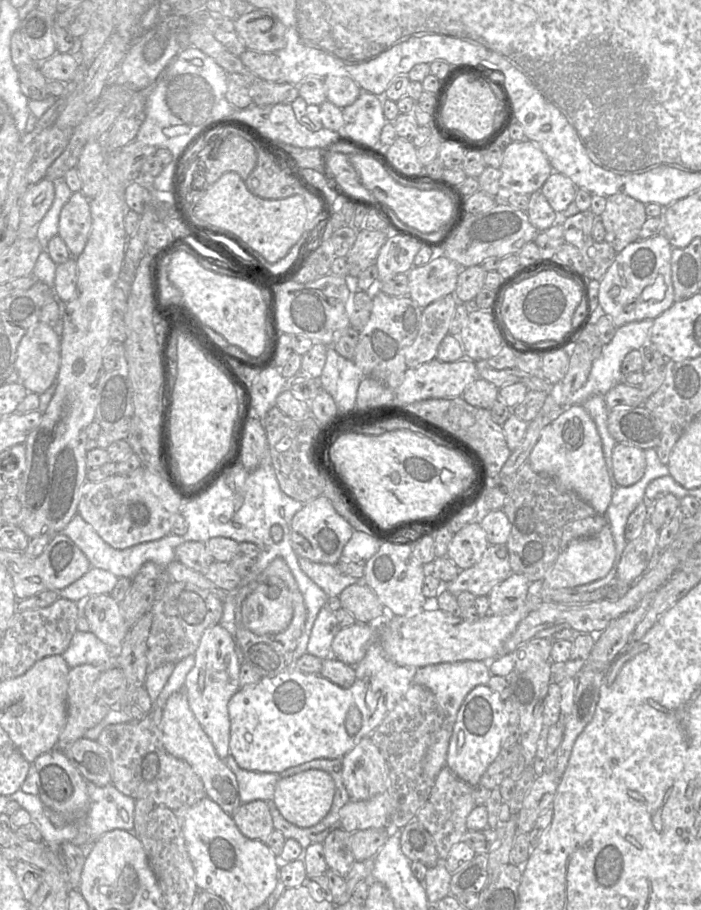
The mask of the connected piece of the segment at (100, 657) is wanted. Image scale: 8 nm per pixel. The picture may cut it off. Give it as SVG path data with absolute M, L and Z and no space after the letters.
M77 630L62 657L73 668L82 664L98 665L107 661L111 654L111 649L94 633Z

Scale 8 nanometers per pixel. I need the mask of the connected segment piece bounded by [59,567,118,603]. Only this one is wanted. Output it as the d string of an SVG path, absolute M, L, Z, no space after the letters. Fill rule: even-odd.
M91 567L81 578L59 591L60 597L79 602L93 595L110 594L118 577L111 572Z

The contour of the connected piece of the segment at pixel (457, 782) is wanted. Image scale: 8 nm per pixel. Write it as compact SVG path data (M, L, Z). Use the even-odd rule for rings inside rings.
M445 765L436 777L428 799L416 813L416 819L432 835L440 858L446 860L452 846L462 841L463 835L468 830L466 819L475 806L473 787Z

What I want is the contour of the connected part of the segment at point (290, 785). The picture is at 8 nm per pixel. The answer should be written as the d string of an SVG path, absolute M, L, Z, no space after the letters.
M309 769L297 774L279 778L274 791L273 801L290 823L308 828L318 824L330 811L335 795L332 776L321 769Z

